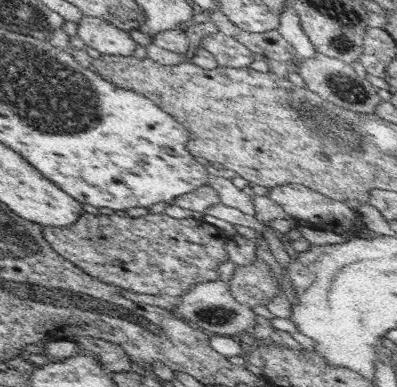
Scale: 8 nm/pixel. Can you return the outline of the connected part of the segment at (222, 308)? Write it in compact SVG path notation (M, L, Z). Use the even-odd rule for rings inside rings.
M217 280L197 283L195 286L192 286L186 293L181 296L181 304L176 306L171 310L175 318L187 322L189 325L195 326L198 330L203 330L208 332L210 335L211 332L208 330L217 330L217 326L213 326L213 322L223 323L227 322L231 328L231 332L249 332L255 329L255 324L257 324L257 314L253 312L253 309L241 302L237 302L237 299L231 294L229 290L229 283L221 280ZM203 328L207 328L204 330Z

